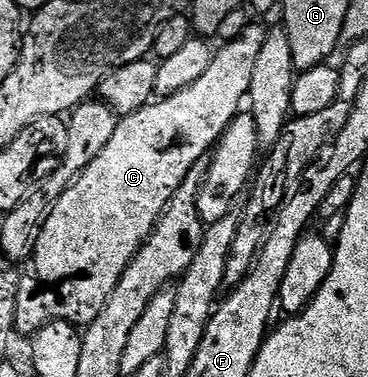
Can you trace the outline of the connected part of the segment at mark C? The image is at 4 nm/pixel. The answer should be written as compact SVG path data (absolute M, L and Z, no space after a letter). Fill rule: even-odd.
M249 23L236 41L232 41L215 50L210 67L206 67L206 75L201 75L194 83L190 83L190 87L186 87L174 94L174 96L153 100L140 108L138 112L123 118L117 124L114 135L110 135L110 143L106 143L106 147L98 155L98 159L90 162L79 177L76 178L75 182L51 202L45 220L41 224L40 233L36 238L36 250L32 252L32 256L27 261L23 262L22 269L24 269L24 274L21 272L16 282L16 294L18 295L18 303L16 304L17 334L28 333L27 335L35 335L39 329L46 327L51 321L69 321L71 325L86 327L90 323L94 323L94 319L98 319L98 315L106 307L106 303L110 299L118 279L122 279L122 271L126 271L126 267L132 262L136 252L148 240L148 237L152 234L153 227L156 226L156 222L160 220L160 216L167 209L174 191L178 191L182 179L186 179L186 171L190 171L190 167L194 167L194 163L198 163L198 159L208 157L213 152L214 146L219 142L221 135L228 130L228 124L235 119L237 113L241 112L243 105L240 104L245 104L250 91L250 78L254 75L254 67L258 60L258 51L262 51L262 43L266 43L267 34L268 29L265 26Z

